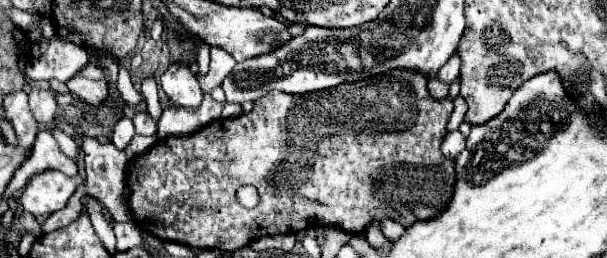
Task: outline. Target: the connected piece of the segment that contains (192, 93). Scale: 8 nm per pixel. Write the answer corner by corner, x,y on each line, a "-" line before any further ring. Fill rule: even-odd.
173,63
163,75
161,75
161,87
165,95
181,107
197,109
201,105
203,93
199,87
197,77
189,71
189,67

